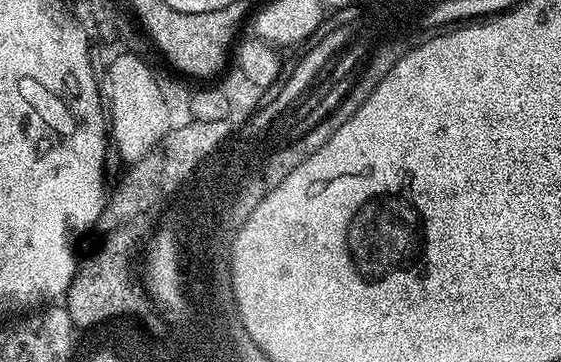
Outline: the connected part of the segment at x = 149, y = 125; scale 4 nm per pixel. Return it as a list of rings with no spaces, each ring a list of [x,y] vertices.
[[[120,54],[108,66],[106,83],[112,91],[111,107],[107,117],[110,119],[110,138],[114,150],[125,158],[125,163],[140,162],[154,149],[156,138],[164,130],[164,106],[153,86],[152,78],[141,66],[143,57]]]

